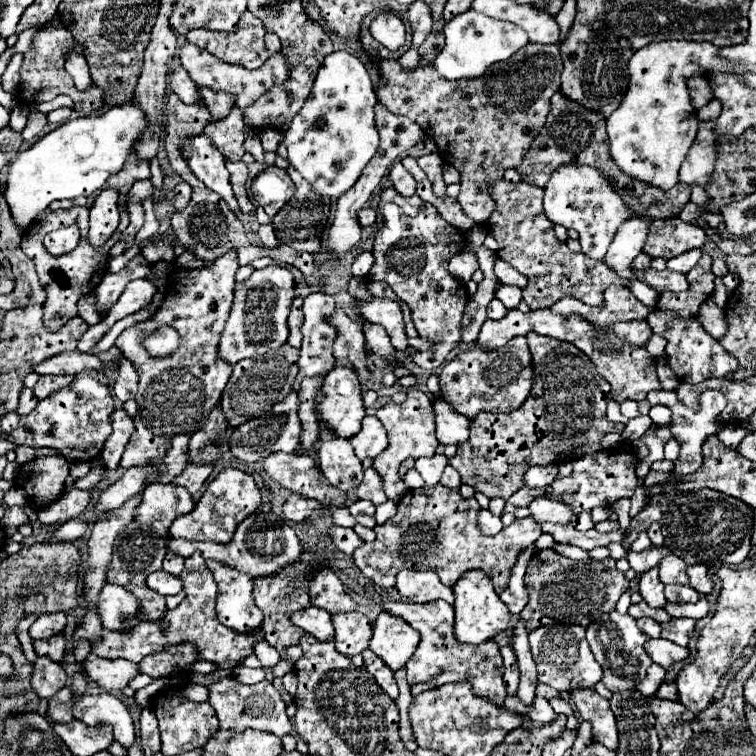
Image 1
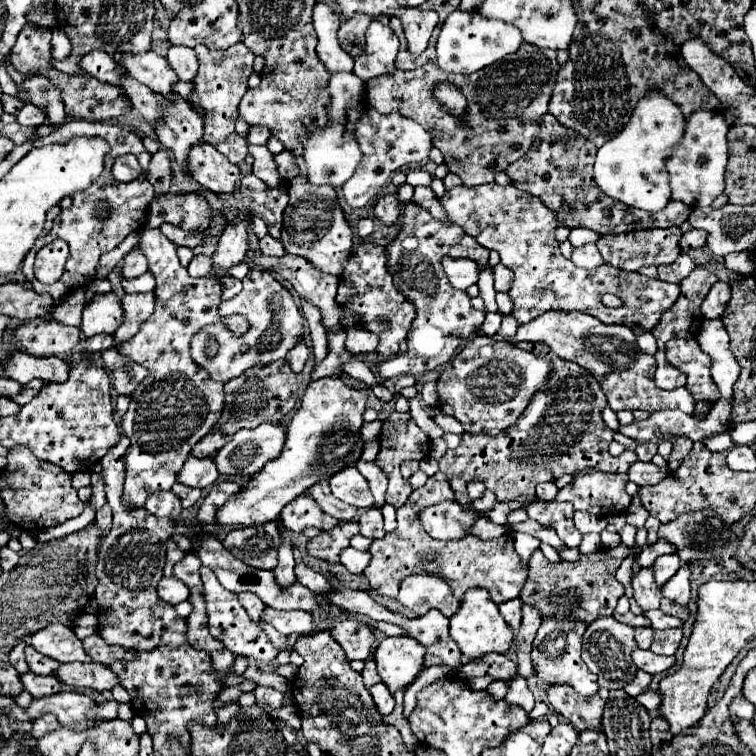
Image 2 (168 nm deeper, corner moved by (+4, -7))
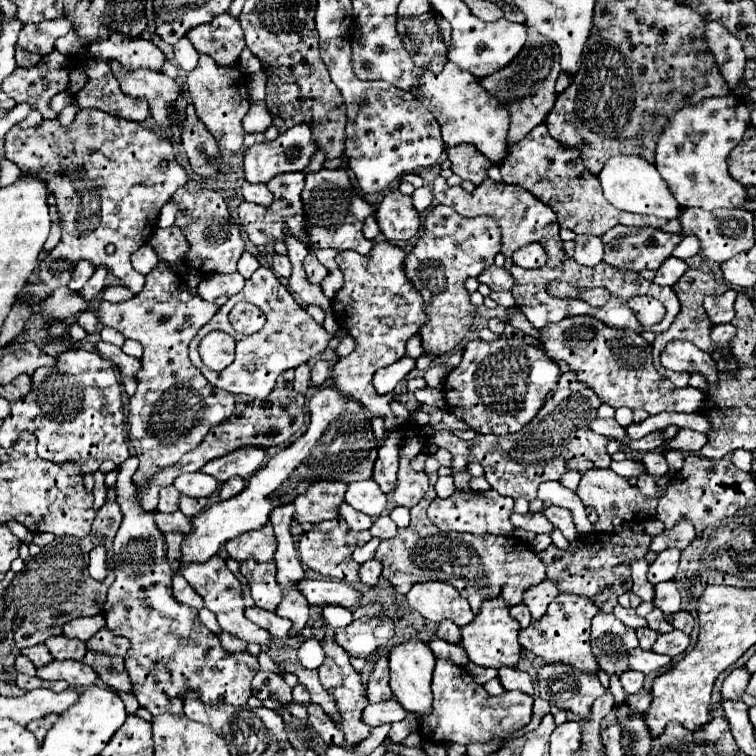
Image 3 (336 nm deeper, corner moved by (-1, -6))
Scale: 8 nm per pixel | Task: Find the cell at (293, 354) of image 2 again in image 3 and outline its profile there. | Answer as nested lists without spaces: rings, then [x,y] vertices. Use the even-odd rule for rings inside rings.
[[[301,365],[299,369],[295,369],[295,391],[299,393],[307,393],[307,389],[311,387],[311,379],[309,379],[309,365]]]

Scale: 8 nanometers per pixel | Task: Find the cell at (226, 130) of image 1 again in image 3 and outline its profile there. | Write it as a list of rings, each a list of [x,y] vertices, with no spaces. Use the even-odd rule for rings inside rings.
[[[201,55],[197,67],[187,75],[187,93],[193,101],[197,117],[205,123],[205,127],[217,139],[217,143],[229,151],[241,151],[243,149],[241,119],[245,117],[251,105],[241,69],[237,65],[231,69],[223,69],[221,65],[215,65],[211,57]]]

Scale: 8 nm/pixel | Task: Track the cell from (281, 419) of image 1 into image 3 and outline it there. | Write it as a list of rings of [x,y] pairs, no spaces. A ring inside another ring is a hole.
[[[263,447],[235,449],[223,457],[209,461],[201,471],[211,475],[219,483],[231,479],[233,475],[249,479],[267,461],[267,455],[269,455],[267,449],[263,449]]]

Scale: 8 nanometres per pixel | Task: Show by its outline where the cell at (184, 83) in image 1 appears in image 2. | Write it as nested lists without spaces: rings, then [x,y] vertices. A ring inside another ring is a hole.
[[[146,52],[146,54],[116,58],[116,60],[128,70],[132,78],[146,84],[150,90],[162,94],[164,98],[172,98],[172,84],[178,80],[178,76],[174,74],[166,58],[154,52]]]

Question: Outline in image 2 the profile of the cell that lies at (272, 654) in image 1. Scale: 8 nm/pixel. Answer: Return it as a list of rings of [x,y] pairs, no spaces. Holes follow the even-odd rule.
[[[202,566],[200,568],[200,576],[202,576],[202,582],[204,582],[204,596],[206,596],[206,614],[208,614],[208,626],[210,626],[210,634],[214,638],[218,638],[220,642],[226,644],[226,648],[238,656],[248,656],[248,658],[254,658],[256,662],[260,664],[268,664],[272,662],[278,652],[274,650],[274,646],[270,646],[270,640],[266,638],[266,634],[260,630],[260,626],[256,622],[252,622],[246,614],[246,610],[242,610],[242,604],[238,602],[236,594],[226,590],[216,574]]]

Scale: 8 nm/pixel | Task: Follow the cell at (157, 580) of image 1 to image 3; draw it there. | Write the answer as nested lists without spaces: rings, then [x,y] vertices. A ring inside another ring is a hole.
[[[175,573],[175,577],[173,577],[173,595],[175,595],[175,599],[177,599],[179,603],[189,605],[189,607],[193,607],[193,609],[205,607],[205,605],[203,605],[203,599],[191,589],[191,585],[189,585],[179,573]]]

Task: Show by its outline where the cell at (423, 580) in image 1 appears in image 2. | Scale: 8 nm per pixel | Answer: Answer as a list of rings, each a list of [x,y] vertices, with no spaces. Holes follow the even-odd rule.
[[[432,574],[406,576],[400,584],[398,600],[416,616],[422,616],[432,608],[438,608],[444,616],[450,616],[460,606],[460,602],[450,594],[450,586]]]

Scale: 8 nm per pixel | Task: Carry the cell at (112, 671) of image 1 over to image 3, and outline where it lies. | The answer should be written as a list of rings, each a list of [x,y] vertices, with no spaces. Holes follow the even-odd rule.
[[[51,661],[45,667],[37,669],[37,677],[45,681],[63,679],[73,687],[87,687],[97,683],[95,671],[89,665],[83,665],[79,661]]]

